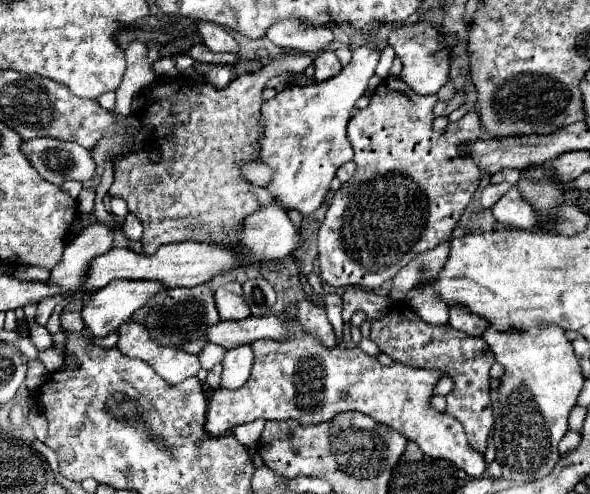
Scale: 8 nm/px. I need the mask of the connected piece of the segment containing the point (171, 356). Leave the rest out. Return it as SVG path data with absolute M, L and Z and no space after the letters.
M122 324L118 348L132 358L148 362L168 384L178 384L200 372L200 362L194 354L160 346L146 330L142 324Z

